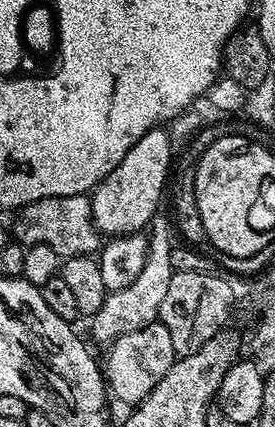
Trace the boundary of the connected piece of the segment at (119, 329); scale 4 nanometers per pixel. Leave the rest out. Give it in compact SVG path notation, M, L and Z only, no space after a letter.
M163 212L156 214L149 227L145 264L137 280L133 280L129 288L110 291L101 308L97 308L97 312L86 319L87 330L97 341L110 344L129 332L137 332L137 328L145 328L156 322L161 304L169 292L169 280L173 280L177 269L177 263L171 259L171 234L173 238L172 219Z

